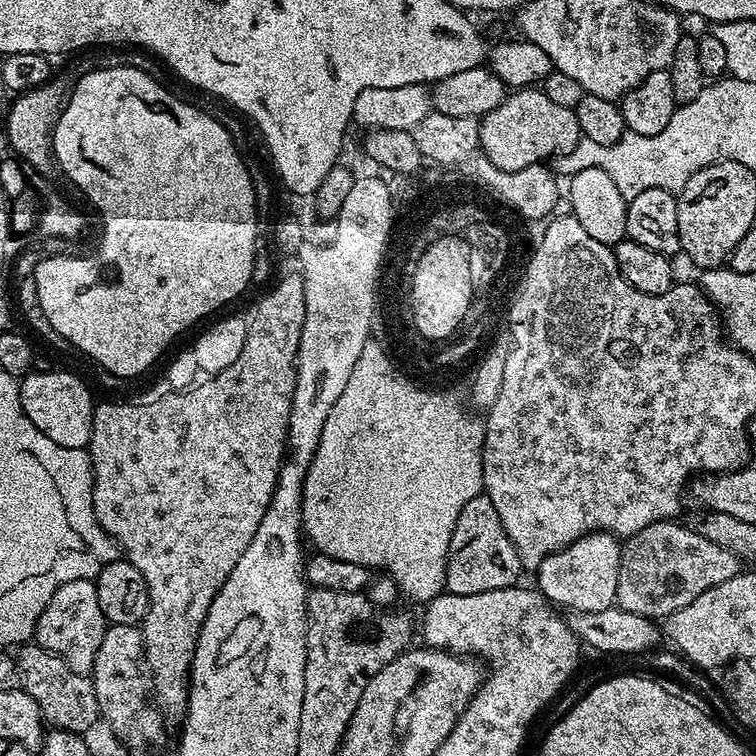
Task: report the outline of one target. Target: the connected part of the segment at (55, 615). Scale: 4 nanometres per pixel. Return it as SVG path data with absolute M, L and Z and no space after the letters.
M90 580L66 582L58 590L54 590L54 598L42 610L36 623L35 643L53 652L70 670L83 676L91 673L94 658L98 658L98 646L102 646L102 638L106 621L102 614L102 606L98 606L98 590Z

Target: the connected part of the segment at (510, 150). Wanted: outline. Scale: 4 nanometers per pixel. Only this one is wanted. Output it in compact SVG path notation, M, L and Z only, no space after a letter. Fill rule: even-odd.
M536 86L509 91L494 110L479 117L479 125L479 151L494 166L511 172L566 154L574 150L582 138L575 111L556 105Z

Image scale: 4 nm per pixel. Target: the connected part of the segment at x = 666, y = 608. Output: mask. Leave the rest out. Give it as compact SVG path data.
M659 520L643 527L623 543L615 591L617 607L642 617L664 620L690 605L699 594L743 571L744 562L739 556L680 523Z

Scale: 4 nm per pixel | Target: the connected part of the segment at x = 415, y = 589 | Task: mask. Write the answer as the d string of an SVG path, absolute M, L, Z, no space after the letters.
M372 340L368 341L372 348L362 346L362 355L358 358L358 362L354 365L354 370L350 374L350 382L346 382L346 390L342 390L342 394L338 397L338 402L334 402L334 410L330 410L330 418L326 418L326 426L322 426L322 438L318 442L318 450L316 457L312 459L310 470L306 474L306 482L304 483L304 493L302 494L302 518L304 519L303 535L310 541L317 553L333 556L342 562L358 562L359 564L366 564L373 570L385 570L387 575L394 577L400 585L401 593L406 597L409 596L412 600L417 600L420 606L427 605L428 601L433 600L436 596L441 595L446 588L446 566L448 565L448 551L450 550L450 538L454 534L454 526L458 522L458 514L462 514L462 506L466 506L466 502L470 502L470 498L481 495L484 492L484 475L482 474L482 454L484 453L484 424L481 421L476 421L471 416L473 413L455 396L452 392L435 392L435 387L421 386L414 381L407 381L404 377L403 371L399 367L392 365L393 357L391 355L381 355L380 348L376 347L376 343Z

